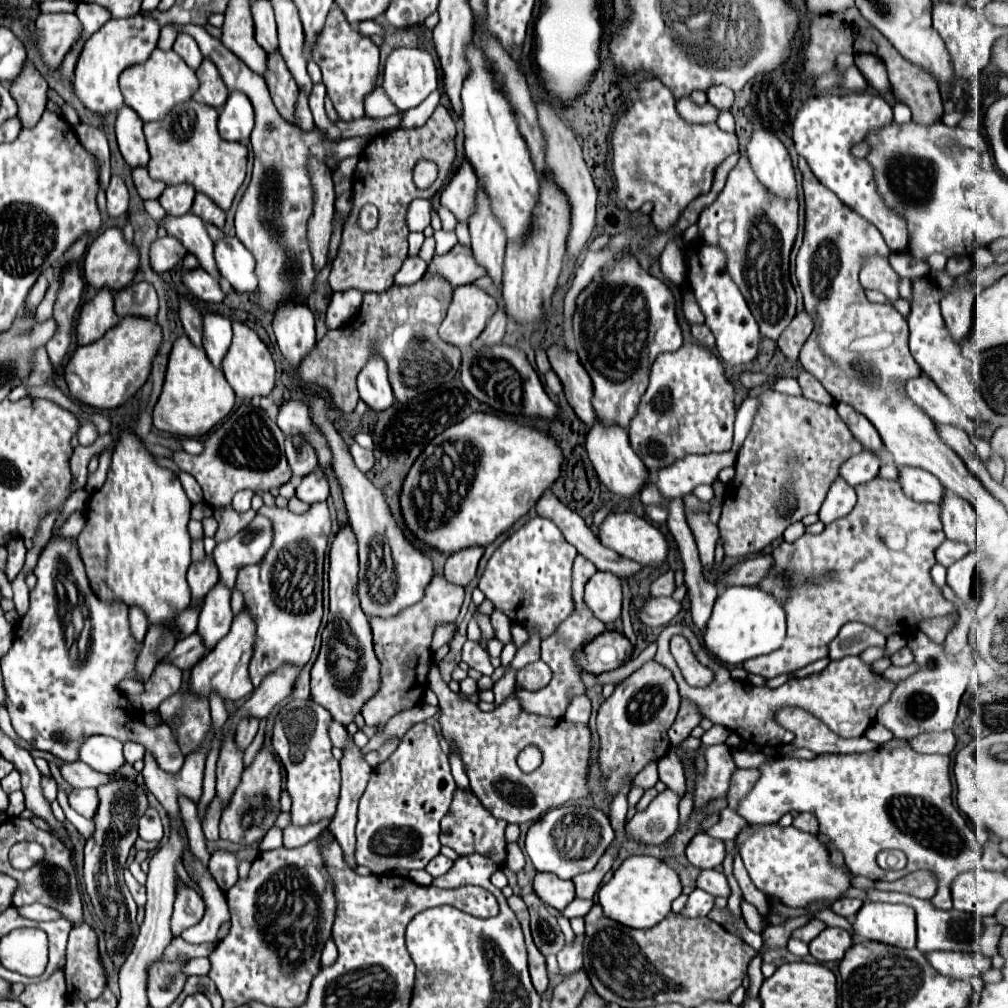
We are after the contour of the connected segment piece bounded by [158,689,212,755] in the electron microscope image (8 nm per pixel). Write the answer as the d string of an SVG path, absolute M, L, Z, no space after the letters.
M186 689L164 699L158 711L164 723L176 721L176 741L184 755L194 753L200 745L204 745L204 737L212 727L208 701L192 701Z

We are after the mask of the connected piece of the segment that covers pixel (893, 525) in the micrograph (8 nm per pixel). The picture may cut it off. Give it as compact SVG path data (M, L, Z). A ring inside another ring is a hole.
M880 477L864 485L856 485L854 489L858 495L858 503L848 517L832 521L832 525L826 525L820 535L804 533L794 543L782 541L770 553L776 565L772 565L772 573L768 573L768 577L764 577L758 587L766 593L772 593L772 597L776 597L780 605L784 605L787 633L784 645L776 649L776 653L768 653L764 657L756 657L744 663L744 669L748 673L772 679L780 673L798 671L808 663L826 657L830 641L848 621L860 621L864 625L870 625L886 637L894 633L908 637L918 631L922 621L956 613L956 607L942 597L940 589L930 577L930 569L936 563L934 551L946 539L938 515L940 507L936 503L912 501L902 493L898 481L886 481Z

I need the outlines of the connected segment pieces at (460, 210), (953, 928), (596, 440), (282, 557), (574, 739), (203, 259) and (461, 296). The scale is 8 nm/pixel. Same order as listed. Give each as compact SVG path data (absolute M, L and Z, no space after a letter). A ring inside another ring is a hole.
M464 159L458 171L444 185L440 201L456 215L458 221L468 221L474 207L476 187L478 187L476 173L472 173L472 165L468 165L468 161Z
M866 889L870 901L884 901L884 903L906 903L916 911L916 925L918 925L918 949L922 953L928 951L980 951L986 957L998 955L998 941L1002 935L1002 925L996 917L976 917L972 913L960 913L956 909L936 909L930 901L918 899L906 893L886 893L876 889Z
M596 419L596 425L592 425L586 431L586 451L594 465L594 471L598 473L600 481L616 495L620 497L632 497L634 493L640 493L642 485L646 483L646 465L640 461L640 457L632 451L628 443L628 431L620 429L620 425L604 425L600 419Z
M326 501L310 505L302 515L266 505L258 513L274 523L274 543L258 565L242 567L236 579L236 587L244 593L244 605L256 621L256 645L250 661L254 687L282 663L306 665L312 655L322 621L322 565L332 525Z
M438 669L428 673L428 687L440 701L440 725L446 741L458 745L472 791L496 819L520 825L540 819L554 807L588 797L592 733L586 723L570 723L566 719L526 713L514 695L494 711L482 713L478 705L452 693ZM526 745L534 745L542 751L542 765L532 773L524 773L516 765L516 757Z
M186 213L182 217L164 217L162 225L166 227L168 235L180 239L188 253L196 255L200 267L208 271L216 281L220 281L220 273L214 261L214 243L206 233L206 227L200 217L194 213Z
M474 283L456 287L448 315L440 325L440 337L460 349L468 347L484 331L496 307L498 301Z

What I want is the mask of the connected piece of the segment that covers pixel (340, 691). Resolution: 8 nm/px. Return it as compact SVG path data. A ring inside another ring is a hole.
M340 527L330 549L330 615L322 631L322 647L312 667L312 699L322 705L334 721L348 725L362 705L378 691L380 663L372 649L370 623L356 597L358 585L358 545L352 529Z

